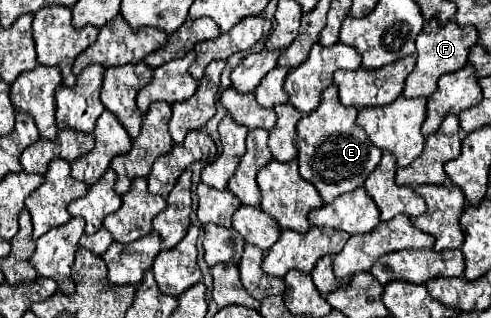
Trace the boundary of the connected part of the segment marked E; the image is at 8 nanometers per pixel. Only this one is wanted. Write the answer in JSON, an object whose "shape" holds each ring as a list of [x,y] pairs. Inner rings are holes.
{"shape":[[[330,85],[322,91],[318,109],[302,117],[296,125],[294,141],[298,147],[300,175],[318,189],[324,203],[330,203],[338,195],[362,187],[382,157],[382,151],[372,145],[364,129],[356,123],[356,113],[356,107],[344,107],[340,103],[336,85]]]}

